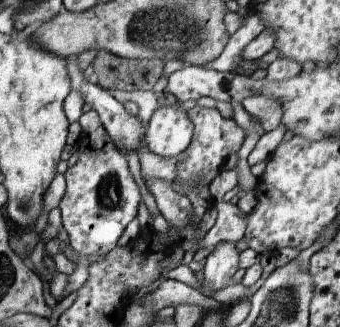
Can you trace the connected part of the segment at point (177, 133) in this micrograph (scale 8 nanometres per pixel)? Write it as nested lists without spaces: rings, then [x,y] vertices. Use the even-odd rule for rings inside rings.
[[[176,104],[158,107],[147,127],[148,149],[152,154],[167,158],[185,152],[194,134],[194,123],[188,111]]]

